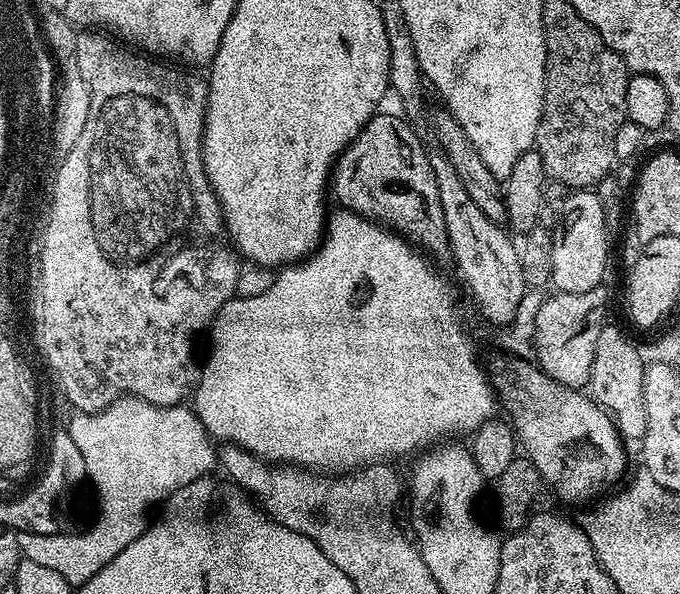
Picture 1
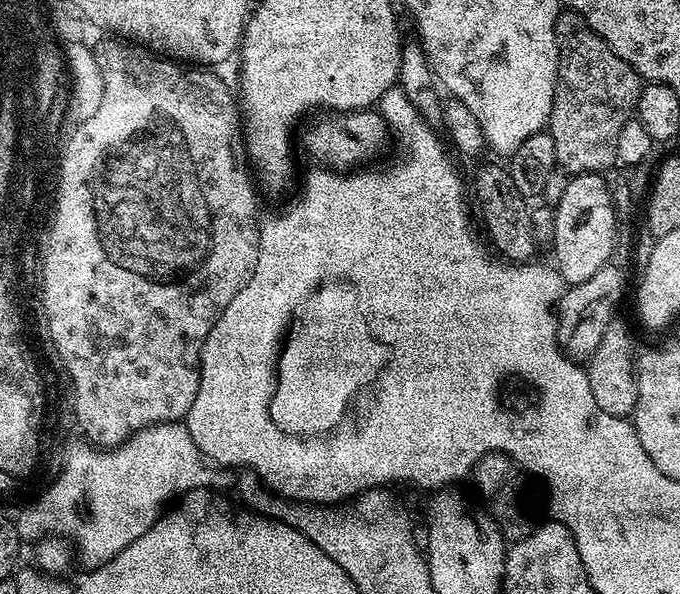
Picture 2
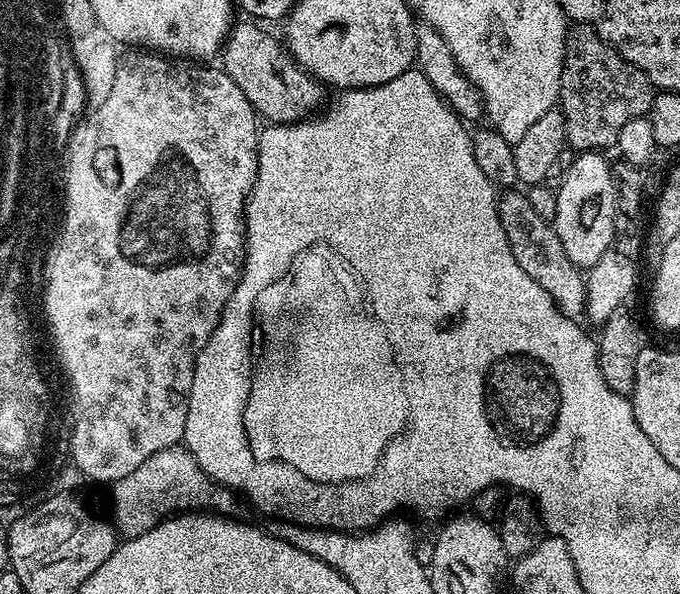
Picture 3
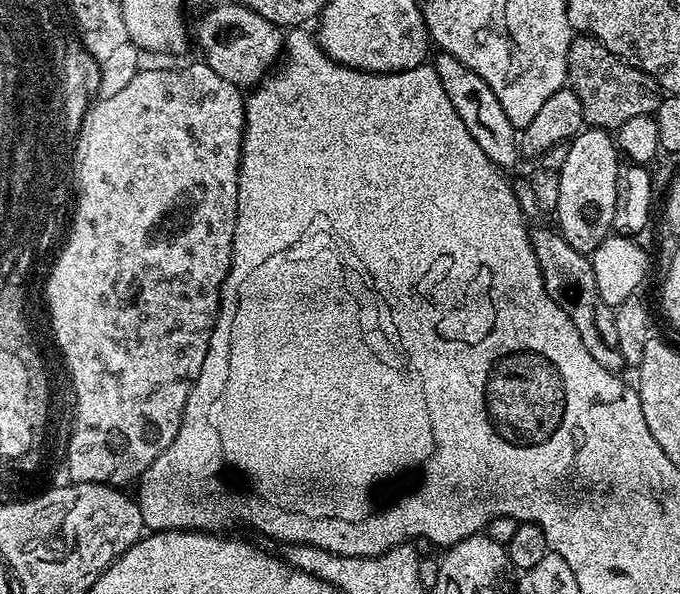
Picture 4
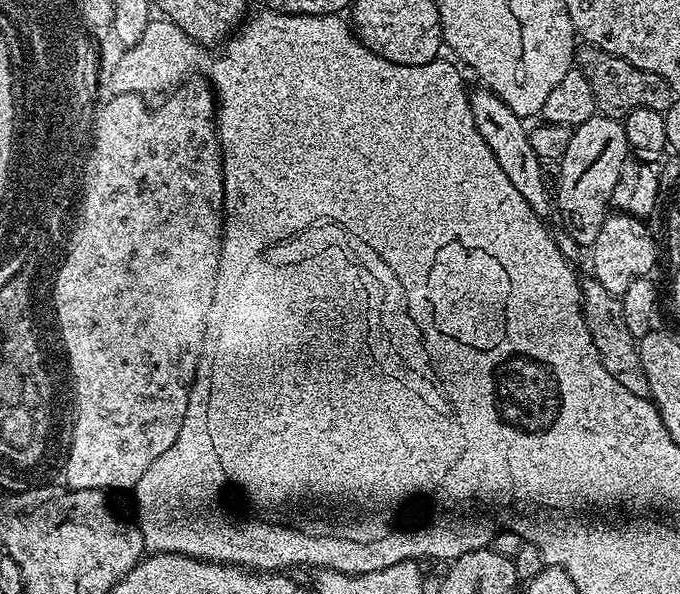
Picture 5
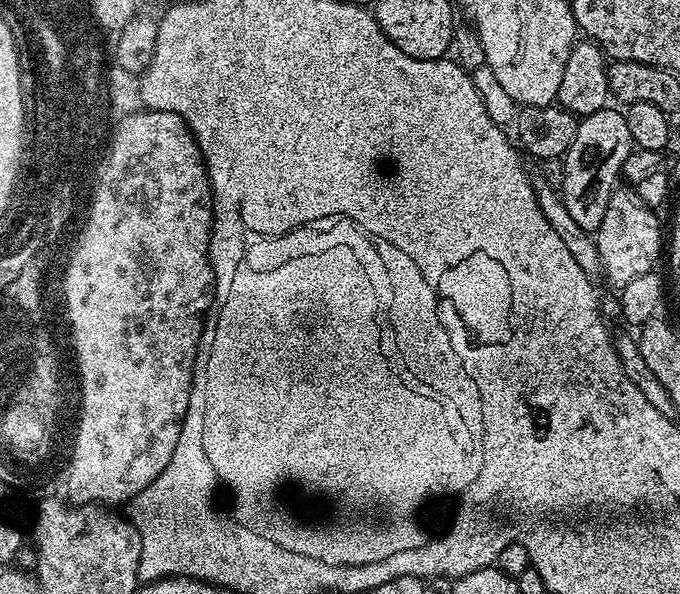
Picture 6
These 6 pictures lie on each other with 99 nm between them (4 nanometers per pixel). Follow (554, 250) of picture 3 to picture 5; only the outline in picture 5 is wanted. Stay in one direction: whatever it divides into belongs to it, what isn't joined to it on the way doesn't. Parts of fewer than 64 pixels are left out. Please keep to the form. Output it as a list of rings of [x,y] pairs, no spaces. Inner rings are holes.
[[[594,278],[580,280],[580,310],[590,330],[591,341],[598,350],[599,360],[610,375],[620,378],[626,390],[639,397],[649,399],[649,383],[640,371],[640,351],[637,339],[626,329],[620,297],[612,296],[602,282]]]

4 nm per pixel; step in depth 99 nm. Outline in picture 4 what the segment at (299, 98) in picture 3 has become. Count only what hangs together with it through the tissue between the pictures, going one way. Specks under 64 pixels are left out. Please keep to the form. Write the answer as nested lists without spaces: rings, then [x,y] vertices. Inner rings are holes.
[[[239,2],[220,4],[210,9],[201,18],[200,29],[197,32],[195,29],[194,36],[200,39],[200,48],[204,51],[203,63],[208,64],[214,74],[226,78],[226,82],[241,90],[259,85],[277,67],[286,48],[285,33],[274,22],[262,18],[262,14]]]

